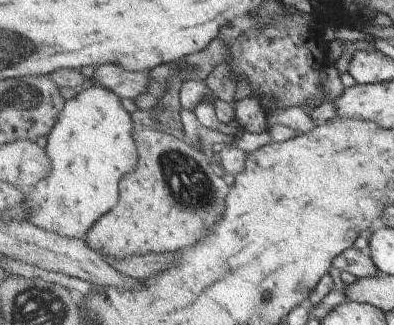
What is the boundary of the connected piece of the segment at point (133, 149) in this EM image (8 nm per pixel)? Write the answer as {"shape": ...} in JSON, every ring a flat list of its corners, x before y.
{"shape":[[90,86,66,102,65,111,54,132,46,138,44,147,54,162,54,172,46,176,37,187,25,191,25,202,30,210,28,222,57,232,65,237,85,239,92,228,105,214,116,208,121,199,120,184,138,168,140,151,135,135,137,124,132,122,130,114,120,104,122,96,102,86]]}

